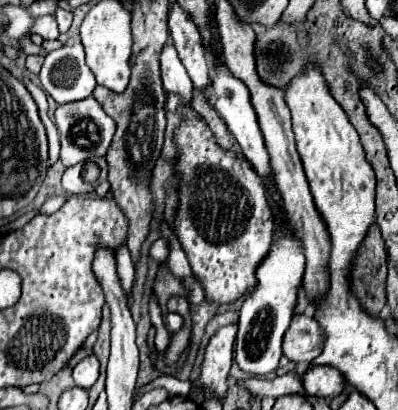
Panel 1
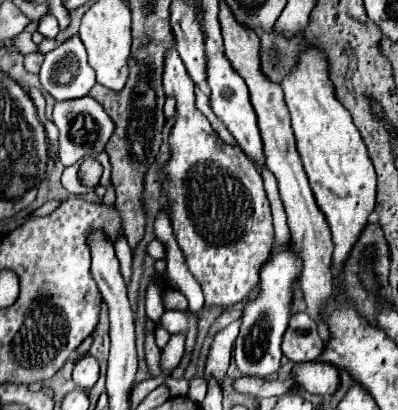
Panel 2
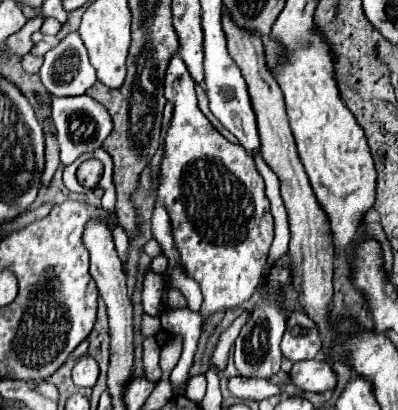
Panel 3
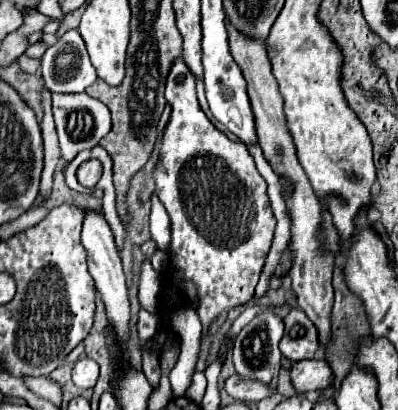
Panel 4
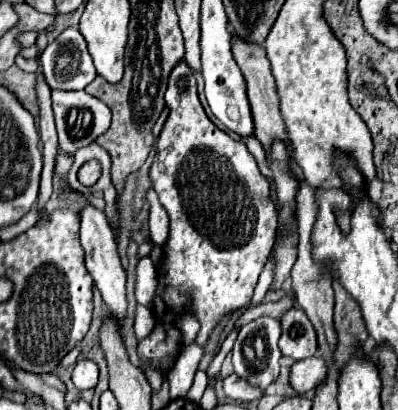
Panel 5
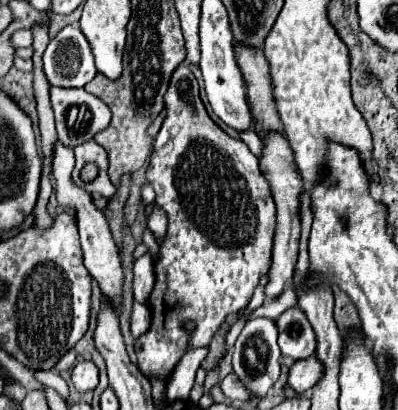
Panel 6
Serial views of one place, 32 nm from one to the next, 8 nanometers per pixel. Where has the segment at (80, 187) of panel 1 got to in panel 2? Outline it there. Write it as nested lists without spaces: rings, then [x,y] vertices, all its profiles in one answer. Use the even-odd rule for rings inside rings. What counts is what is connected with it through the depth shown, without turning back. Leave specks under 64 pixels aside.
[[[78,160],[72,166],[68,166],[64,170],[64,174],[62,174],[62,184],[72,194],[86,194],[86,186],[82,186],[80,180],[78,180],[78,168],[80,168],[80,164],[82,164],[82,160]]]

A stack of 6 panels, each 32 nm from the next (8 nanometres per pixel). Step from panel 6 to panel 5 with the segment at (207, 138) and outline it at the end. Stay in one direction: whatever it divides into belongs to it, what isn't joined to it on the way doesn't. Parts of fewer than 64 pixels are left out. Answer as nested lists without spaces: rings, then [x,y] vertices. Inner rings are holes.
[[[184,60],[170,74],[166,106],[170,114],[156,140],[156,156],[150,166],[150,180],[160,204],[170,216],[170,234],[162,248],[164,258],[158,266],[158,288],[154,294],[152,310],[156,326],[136,346],[140,368],[154,368],[160,372],[170,370],[184,348],[184,334],[178,328],[178,320],[182,316],[194,316],[200,322],[196,344],[204,346],[224,316],[250,304],[258,276],[270,258],[278,228],[276,208],[270,198],[270,184],[260,174],[256,158],[248,152],[244,142],[232,140],[206,116],[198,100],[196,78]]]

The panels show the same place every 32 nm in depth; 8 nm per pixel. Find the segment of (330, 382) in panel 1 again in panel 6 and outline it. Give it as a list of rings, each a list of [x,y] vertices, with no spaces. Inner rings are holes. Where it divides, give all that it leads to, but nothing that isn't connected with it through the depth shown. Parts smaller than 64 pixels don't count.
[[[310,356],[310,358],[304,358],[304,360],[298,360],[290,366],[290,374],[288,374],[288,384],[298,392],[302,394],[304,390],[312,388],[320,376],[322,376],[322,366],[320,366],[320,360],[316,356]]]

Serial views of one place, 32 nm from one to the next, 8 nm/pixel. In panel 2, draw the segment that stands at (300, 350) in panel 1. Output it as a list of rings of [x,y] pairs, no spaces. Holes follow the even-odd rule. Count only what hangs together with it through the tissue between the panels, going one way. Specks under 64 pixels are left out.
[[[306,312],[292,314],[282,340],[284,356],[292,362],[310,362],[316,360],[322,350],[324,342],[318,336],[318,324]]]

